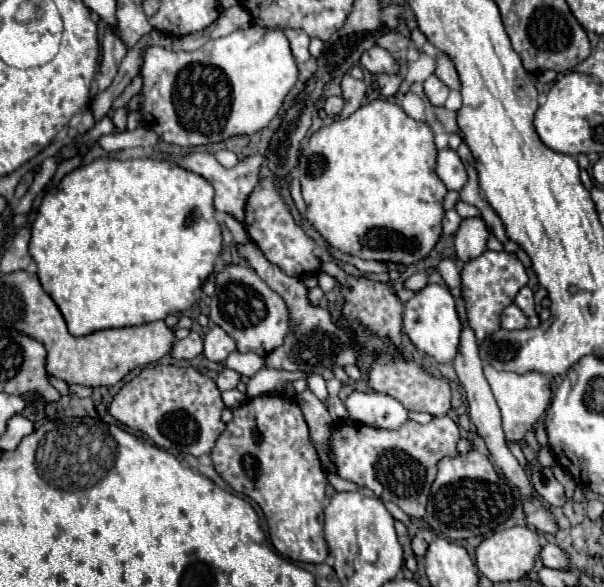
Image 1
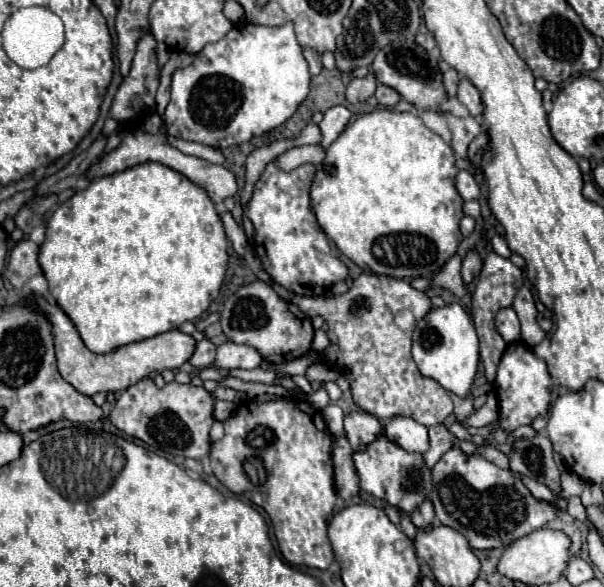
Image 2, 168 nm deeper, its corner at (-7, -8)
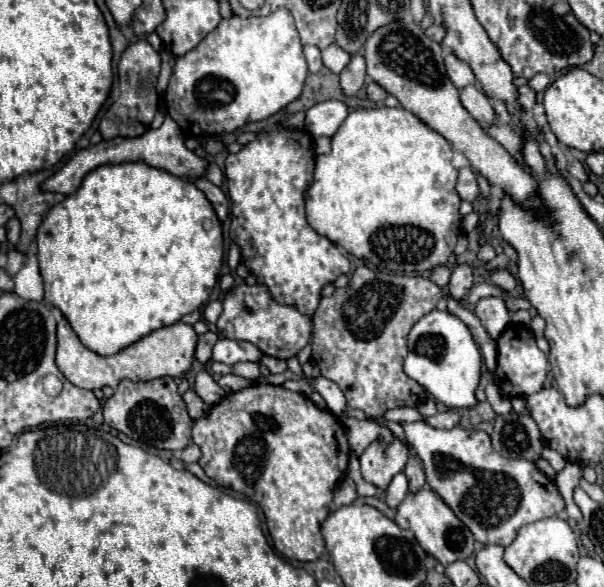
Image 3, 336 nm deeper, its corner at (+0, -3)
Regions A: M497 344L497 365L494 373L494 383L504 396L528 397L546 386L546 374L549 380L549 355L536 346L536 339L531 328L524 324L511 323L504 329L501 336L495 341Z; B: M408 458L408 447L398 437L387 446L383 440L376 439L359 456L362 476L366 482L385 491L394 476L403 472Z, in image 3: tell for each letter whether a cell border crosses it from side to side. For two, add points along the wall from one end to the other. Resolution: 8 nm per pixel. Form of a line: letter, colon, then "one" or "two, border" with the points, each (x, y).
A: one
B: one

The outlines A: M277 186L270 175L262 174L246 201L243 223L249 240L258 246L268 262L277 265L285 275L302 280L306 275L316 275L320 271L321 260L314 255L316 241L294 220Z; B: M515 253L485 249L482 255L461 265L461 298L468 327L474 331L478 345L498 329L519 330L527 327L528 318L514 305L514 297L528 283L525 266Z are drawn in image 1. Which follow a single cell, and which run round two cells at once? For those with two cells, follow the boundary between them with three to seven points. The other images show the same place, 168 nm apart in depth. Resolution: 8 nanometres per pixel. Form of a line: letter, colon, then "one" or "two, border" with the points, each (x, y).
A: one
B: two, border (512, 304), (510, 303), (500, 313), (499, 326), (501, 328)

